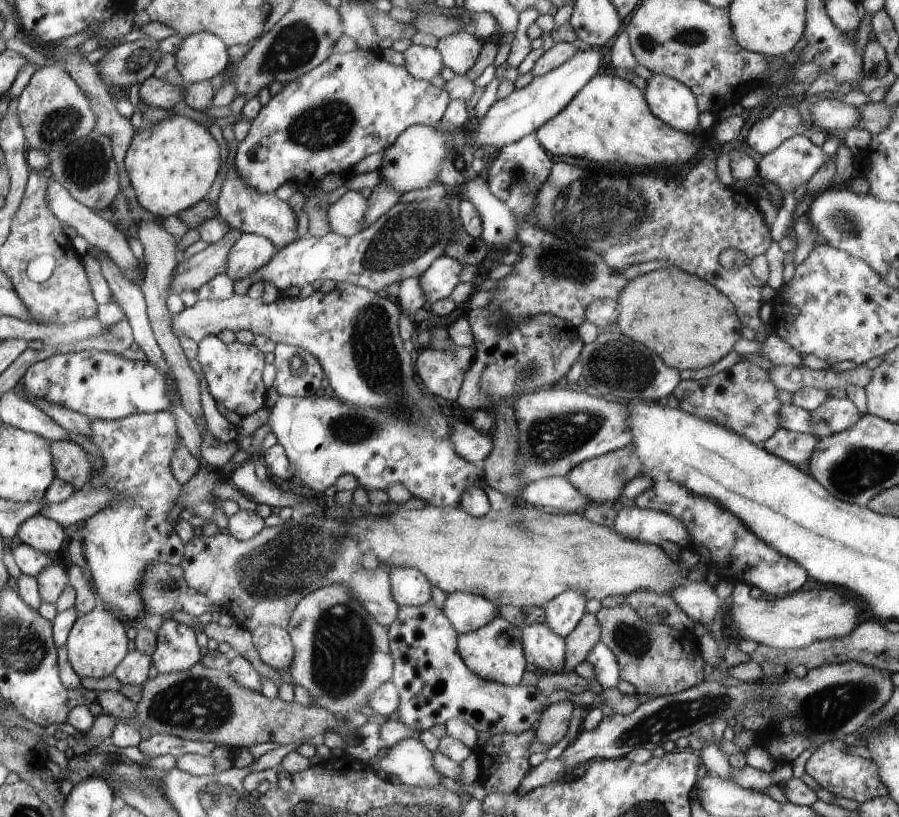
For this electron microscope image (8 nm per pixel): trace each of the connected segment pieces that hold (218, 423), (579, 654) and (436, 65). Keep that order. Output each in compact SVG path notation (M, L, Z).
M197 375L200 383L200 403L206 418L206 425L210 433L221 442L228 442L236 438L236 427L228 421L216 407L213 396L209 393L208 382L205 375Z
M586 613L578 626L565 638L567 646L565 668L561 672L574 670L601 642L601 628L594 613Z
M410 45L403 53L405 62L404 68L418 79L436 78L445 67L441 53L434 47L423 45Z

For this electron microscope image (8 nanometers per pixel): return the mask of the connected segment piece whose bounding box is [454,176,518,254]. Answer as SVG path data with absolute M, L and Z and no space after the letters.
M473 176L464 185L458 186L454 194L459 199L468 200L468 203L477 209L482 219L484 232L482 240L490 247L506 247L504 254L510 252L510 242L512 240L518 242L516 217L504 202L490 192L487 181L484 182L480 176Z

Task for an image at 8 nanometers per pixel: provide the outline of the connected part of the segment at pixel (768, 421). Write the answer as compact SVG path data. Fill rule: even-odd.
M744 360L704 380L681 380L673 395L680 409L687 413L733 430L761 445L780 429L780 412L784 405L778 399L777 391L766 369Z

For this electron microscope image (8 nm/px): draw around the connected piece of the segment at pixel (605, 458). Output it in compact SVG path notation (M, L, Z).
M625 445L621 449L585 460L577 464L567 475L568 480L578 488L579 492L589 496L592 501L618 502L625 484L635 478L641 470L641 457L632 445Z

